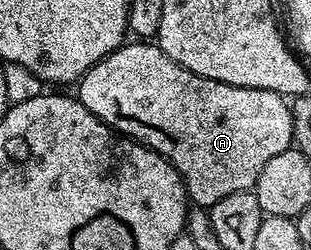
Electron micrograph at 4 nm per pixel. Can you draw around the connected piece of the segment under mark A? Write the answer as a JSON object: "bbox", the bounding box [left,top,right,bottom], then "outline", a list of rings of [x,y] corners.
{"bbox":[75,39,293,207],"outline":[[[141,39],[134,40],[132,43],[123,44],[115,51],[111,51],[102,61],[95,63],[95,67],[91,67],[83,74],[80,81],[76,82],[75,96],[78,101],[83,103],[83,107],[87,107],[87,111],[91,111],[91,115],[95,115],[103,123],[110,125],[121,136],[128,137],[131,141],[137,141],[139,144],[147,146],[148,149],[154,149],[156,153],[169,160],[175,167],[175,171],[179,171],[188,200],[194,206],[208,207],[219,203],[219,199],[223,199],[227,195],[235,195],[235,191],[252,190],[259,179],[259,171],[263,171],[263,167],[267,167],[267,162],[275,159],[275,155],[287,151],[293,145],[293,111],[290,102],[282,94],[266,89],[228,85],[219,83],[215,79],[207,79],[203,75],[195,75],[195,71],[187,71],[187,67],[175,63],[175,59],[167,56],[160,45],[146,43]]]}

